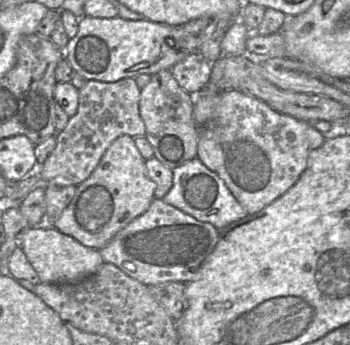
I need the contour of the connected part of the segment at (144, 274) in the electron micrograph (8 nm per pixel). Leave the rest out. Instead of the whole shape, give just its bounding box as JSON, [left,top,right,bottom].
[99,197,220,286]

